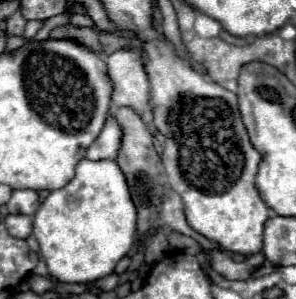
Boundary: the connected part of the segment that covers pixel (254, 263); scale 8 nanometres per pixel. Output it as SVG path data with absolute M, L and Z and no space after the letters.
M210 250L210 264L212 268L222 274L228 280L246 280L250 278L250 274L254 272L254 268L258 268L264 262L264 254L252 254L250 258L246 258L246 262L234 262L232 258L228 258L222 250Z

